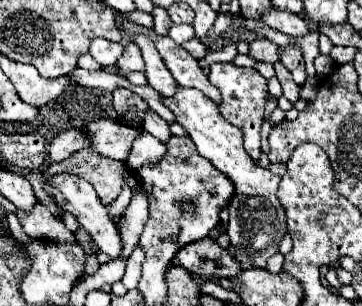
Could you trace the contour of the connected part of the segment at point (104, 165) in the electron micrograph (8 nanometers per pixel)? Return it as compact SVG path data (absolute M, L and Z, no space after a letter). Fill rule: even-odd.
M92 148L80 150L62 162L50 164L48 172L76 172L76 176L88 180L94 186L102 204L106 206L116 200L124 182L128 182L130 188L140 186L140 180L126 170L124 162L106 158Z

